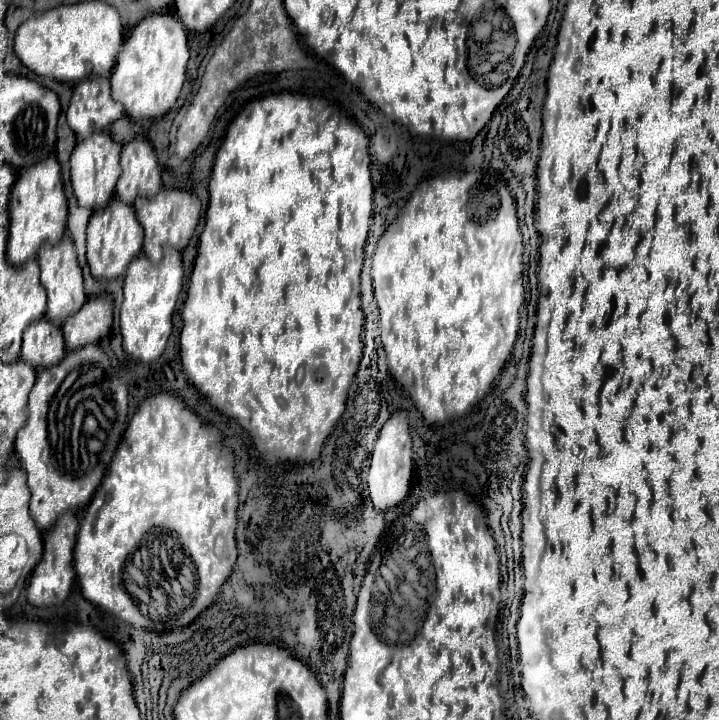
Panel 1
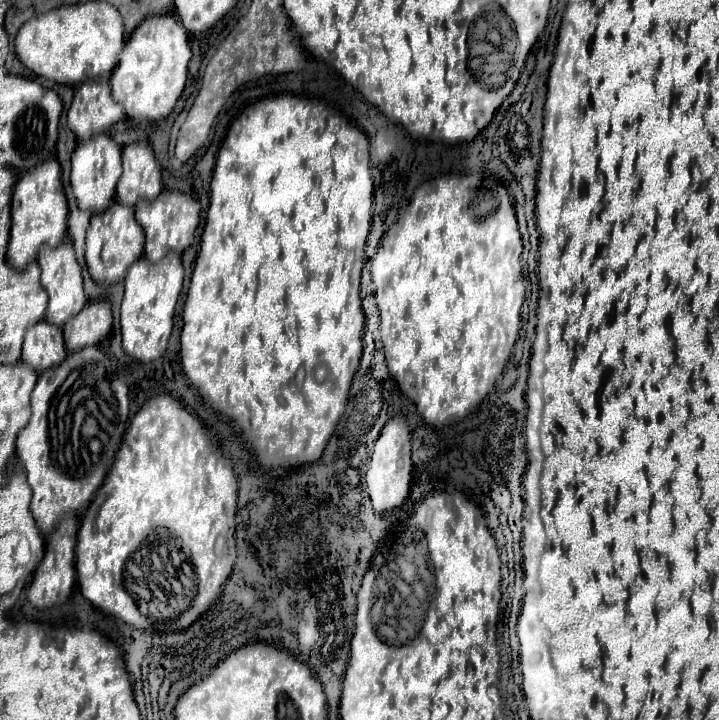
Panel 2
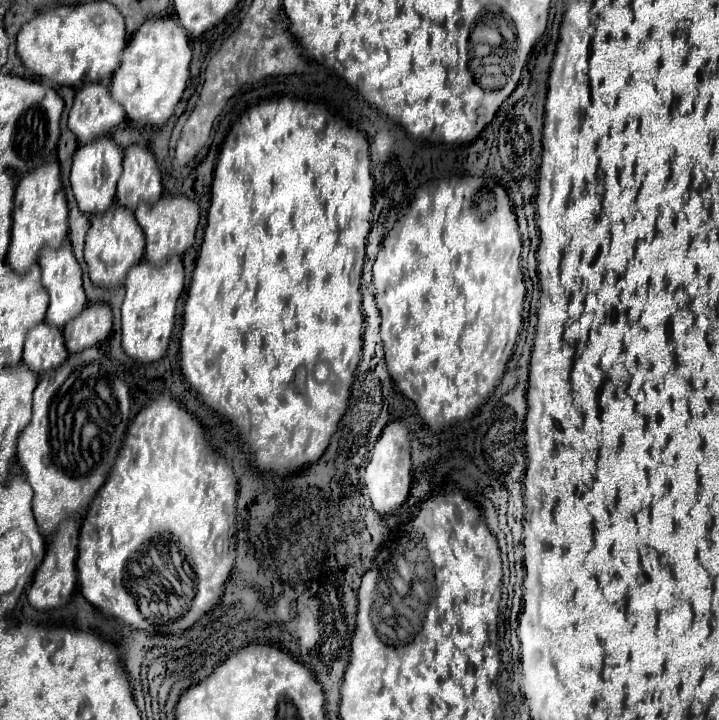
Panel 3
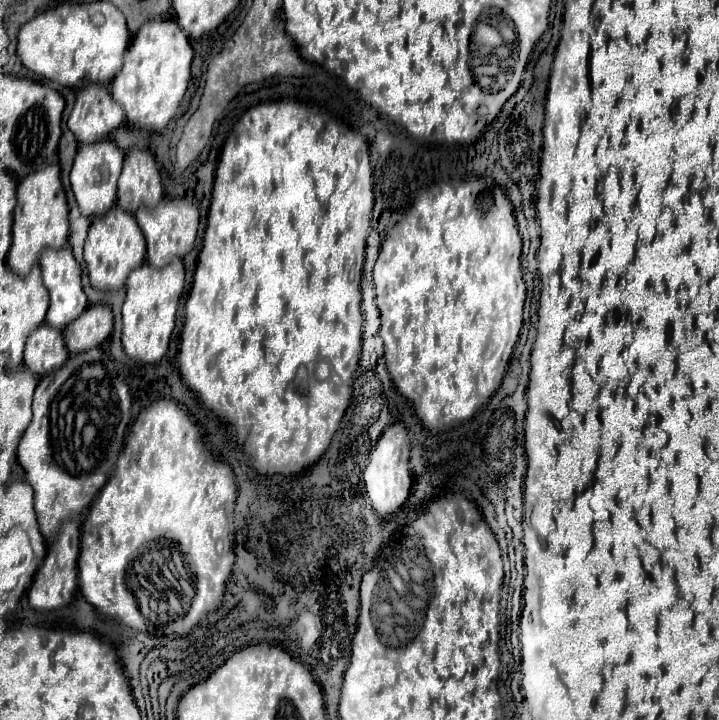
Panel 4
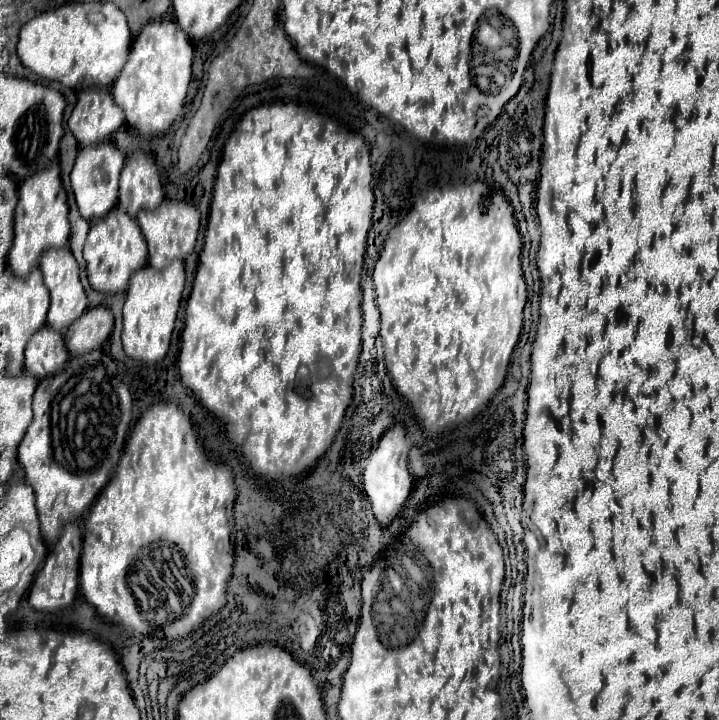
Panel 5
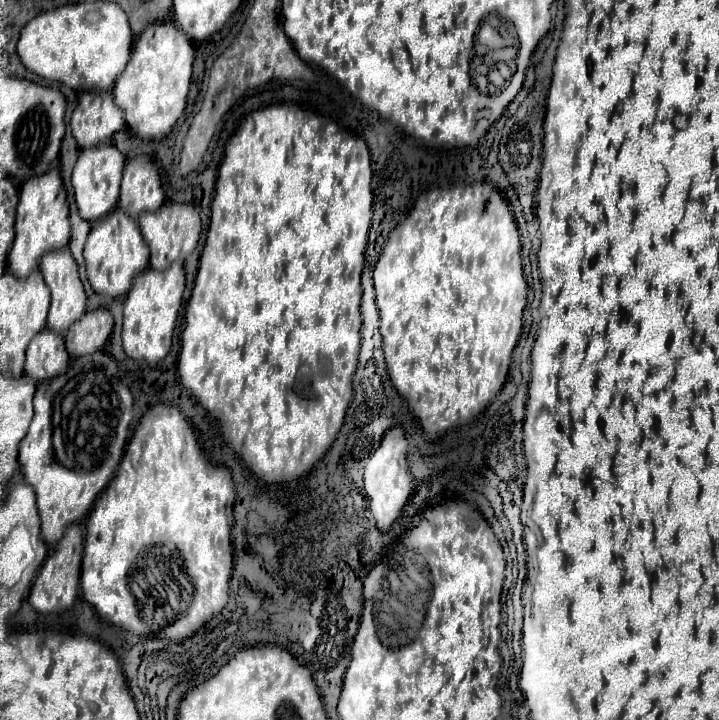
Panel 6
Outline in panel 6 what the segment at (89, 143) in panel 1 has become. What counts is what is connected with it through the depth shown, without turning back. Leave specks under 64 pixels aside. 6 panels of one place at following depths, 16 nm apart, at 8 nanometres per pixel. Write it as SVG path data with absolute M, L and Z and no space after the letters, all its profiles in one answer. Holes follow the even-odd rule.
M100 144L100 148L88 148L88 152L80 150L78 162L72 174L72 186L74 186L78 212L86 222L100 220L116 208L124 164L126 164L126 158L114 144Z

